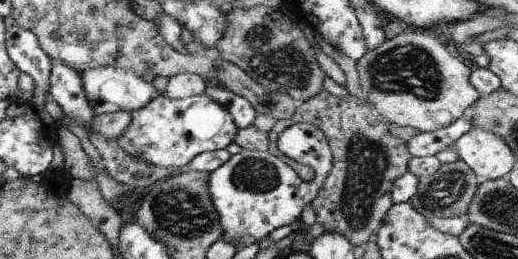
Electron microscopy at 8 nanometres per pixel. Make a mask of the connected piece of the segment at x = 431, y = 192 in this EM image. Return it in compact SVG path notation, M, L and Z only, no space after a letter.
M460 158L451 163L445 163L428 175L418 178L416 191L410 197L408 203L424 217L451 218L465 216L468 211L468 203L472 201L472 195L478 187L478 181L474 172Z

